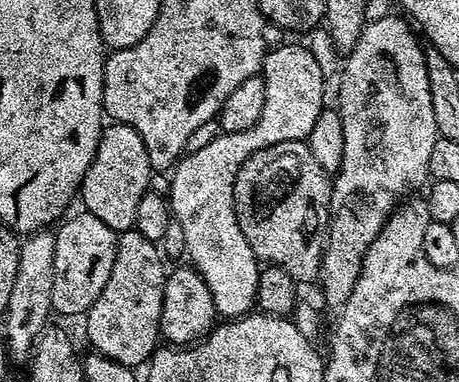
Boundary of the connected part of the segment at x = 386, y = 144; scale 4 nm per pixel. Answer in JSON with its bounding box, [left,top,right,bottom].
[324,16,438,307]

